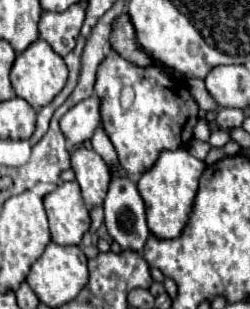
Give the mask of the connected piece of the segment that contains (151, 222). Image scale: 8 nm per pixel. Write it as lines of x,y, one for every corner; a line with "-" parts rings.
179,148
175,152
165,150
165,152
161,152
155,166
139,178
137,188
145,202
147,226
155,238
159,238
159,240
179,238
179,234
183,232
183,226
187,226
187,218
191,216
193,200
197,194
199,176
201,176
203,168
205,168
205,162
193,158
185,148

